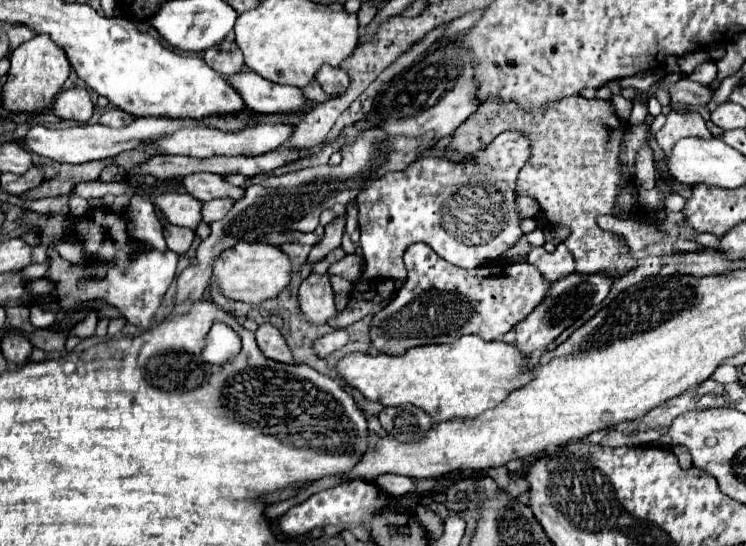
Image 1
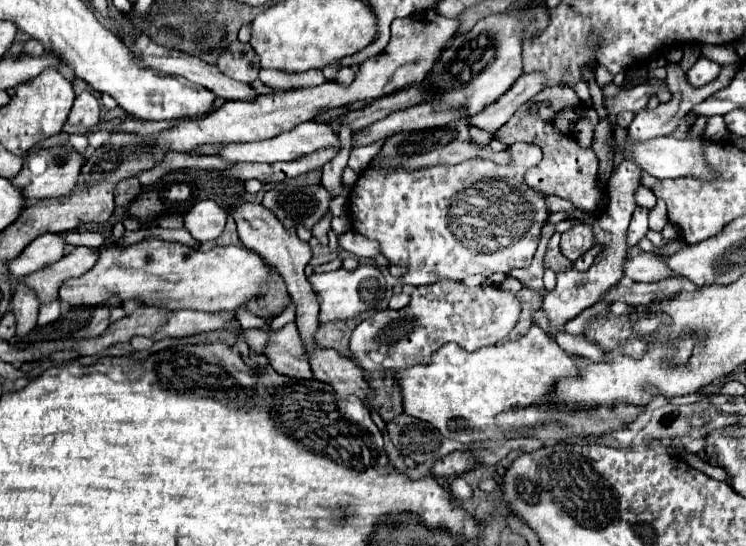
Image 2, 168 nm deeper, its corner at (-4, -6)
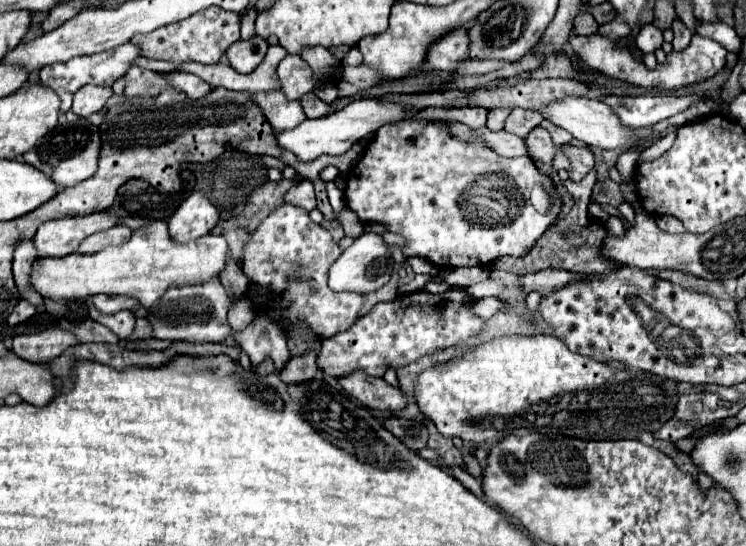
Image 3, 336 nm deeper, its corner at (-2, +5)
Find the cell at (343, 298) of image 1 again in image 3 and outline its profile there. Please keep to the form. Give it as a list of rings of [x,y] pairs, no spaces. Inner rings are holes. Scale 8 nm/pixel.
[[[345,208],[343,216],[341,216],[341,224],[343,224],[345,236],[351,236],[351,238],[357,238],[357,236],[361,236],[361,234],[365,232],[363,222],[361,222],[349,208]]]

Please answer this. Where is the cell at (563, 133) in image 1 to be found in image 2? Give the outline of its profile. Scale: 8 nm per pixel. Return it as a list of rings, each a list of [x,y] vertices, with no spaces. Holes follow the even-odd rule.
[[[533,109],[529,111],[517,111],[511,121],[507,121],[495,135],[495,139],[501,139],[503,143],[535,143],[541,153],[543,159],[541,163],[537,163],[535,167],[531,167],[527,171],[527,185],[531,189],[543,191],[547,195],[557,195],[563,197],[567,201],[571,201],[577,209],[585,211],[585,213],[593,213],[597,209],[597,203],[601,201],[603,193],[597,187],[597,157],[591,149],[579,149],[577,141],[573,135],[561,135],[555,125],[551,121],[543,121],[537,115],[531,115]]]

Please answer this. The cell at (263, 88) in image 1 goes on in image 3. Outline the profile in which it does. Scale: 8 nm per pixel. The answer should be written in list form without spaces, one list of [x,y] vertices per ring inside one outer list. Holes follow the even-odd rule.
[[[127,42],[127,44],[121,44],[113,50],[105,50],[101,54],[91,54],[91,56],[75,56],[67,62],[61,62],[61,64],[49,64],[49,68],[43,68],[39,72],[39,78],[43,76],[43,84],[53,88],[59,98],[61,98],[61,112],[65,114],[69,108],[71,108],[71,98],[73,94],[85,86],[85,84],[97,84],[97,86],[111,86],[117,78],[123,76],[125,70],[129,70],[129,66],[133,64],[135,58],[143,56],[141,52],[141,46],[133,44],[133,42]]]

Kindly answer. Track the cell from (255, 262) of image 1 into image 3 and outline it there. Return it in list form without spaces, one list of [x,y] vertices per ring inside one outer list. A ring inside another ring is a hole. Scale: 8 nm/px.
[[[151,220],[145,226],[133,230],[131,238],[121,246],[107,246],[101,252],[81,256],[81,254],[69,254],[63,258],[37,258],[31,270],[31,282],[33,288],[49,300],[61,302],[61,300],[81,300],[95,294],[109,294],[109,296],[131,296],[137,298],[145,308],[149,308],[153,302],[157,302],[171,286],[187,286],[187,284],[205,284],[207,280],[217,280],[221,272],[227,266],[229,258],[229,246],[223,236],[201,236],[193,242],[179,244],[169,236],[169,228],[165,220]]]

